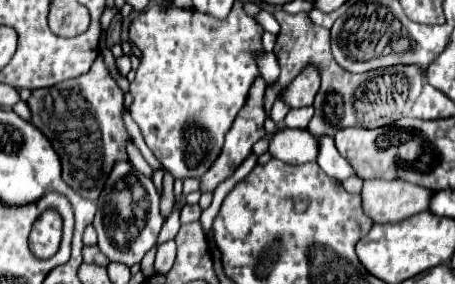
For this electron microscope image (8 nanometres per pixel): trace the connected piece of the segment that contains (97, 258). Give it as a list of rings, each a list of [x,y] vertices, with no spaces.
[[[96,245],[84,247],[82,253],[84,253],[84,261],[86,261],[86,263],[96,263],[96,265],[102,265],[102,267],[106,267],[106,265],[110,263],[108,257],[106,257],[106,255],[96,247]]]

